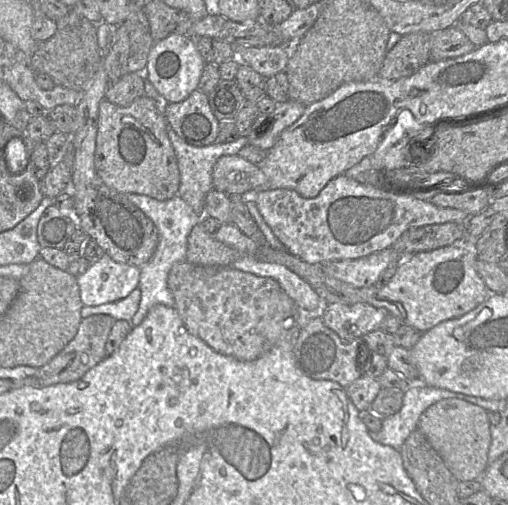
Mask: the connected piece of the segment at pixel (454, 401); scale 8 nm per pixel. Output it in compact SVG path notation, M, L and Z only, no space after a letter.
M457 398L443 399L422 413L417 430L424 434L459 482L479 480L488 467L491 424L484 408Z

